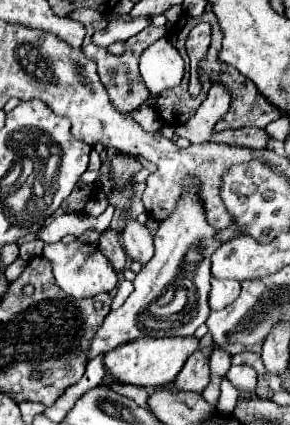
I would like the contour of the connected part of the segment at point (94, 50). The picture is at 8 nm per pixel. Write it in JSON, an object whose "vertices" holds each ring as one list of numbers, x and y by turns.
{"vertices":[[150,26,150,28,146,28,146,32,140,32,136,36,129,38,126,42,126,48,124,48,124,54,120,54,120,56,112,54,108,48,102,48,102,46,96,46,96,44,88,44,88,46,82,48,86,52,86,56,90,56,98,64,100,80,102,80,102,84,106,84,106,90,110,92,110,98,114,100,114,106,120,112,132,112,148,98,148,88,142,82,142,76,139,73,140,55,150,44,154,44,164,34,166,34,164,26,160,26,160,28]]}

